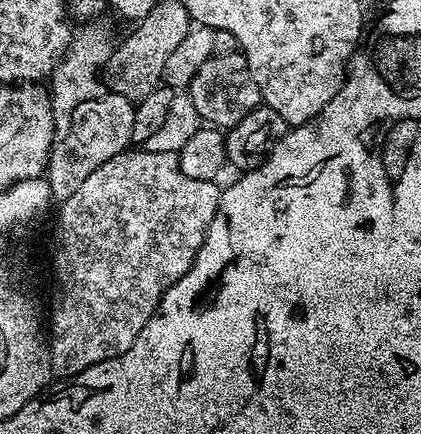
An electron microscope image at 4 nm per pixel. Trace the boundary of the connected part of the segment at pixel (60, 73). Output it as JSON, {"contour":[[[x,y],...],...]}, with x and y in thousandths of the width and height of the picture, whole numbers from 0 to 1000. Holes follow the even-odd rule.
{"contour":[[[228,46],[178,71],[171,81],[171,99],[162,106],[162,122],[152,127],[147,141],[135,147],[133,164],[119,182],[119,214],[124,219],[124,274],[133,288],[135,311],[154,309],[166,295],[166,276],[176,249],[185,240],[204,240],[211,221],[226,219],[242,198],[240,157],[261,138],[271,113],[266,78],[240,53]],[[230,205],[230,207],[228,207]],[[171,207],[181,217],[171,217]]]}

